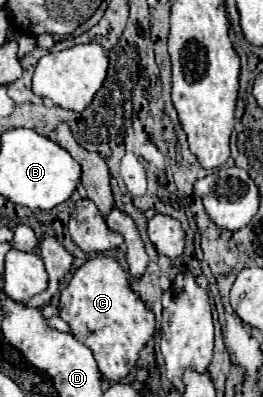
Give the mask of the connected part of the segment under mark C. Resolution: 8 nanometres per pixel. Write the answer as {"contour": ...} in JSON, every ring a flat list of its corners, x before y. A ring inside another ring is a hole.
{"contour":[[97,255,85,261,73,273,73,279,61,291,59,309,59,317,65,319,71,325,71,333,93,351,99,371,109,381,129,375,137,363,139,351,155,333,153,311,131,289,129,275,121,263,107,255]]}

